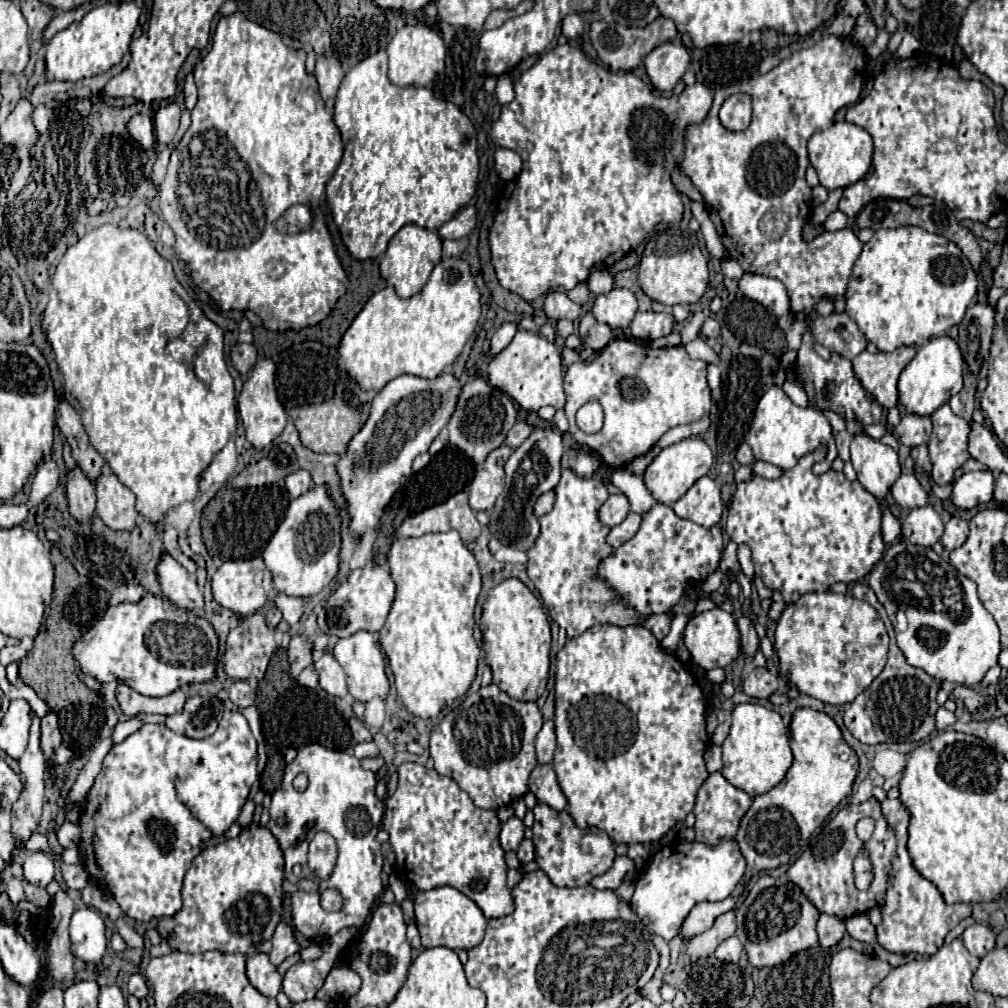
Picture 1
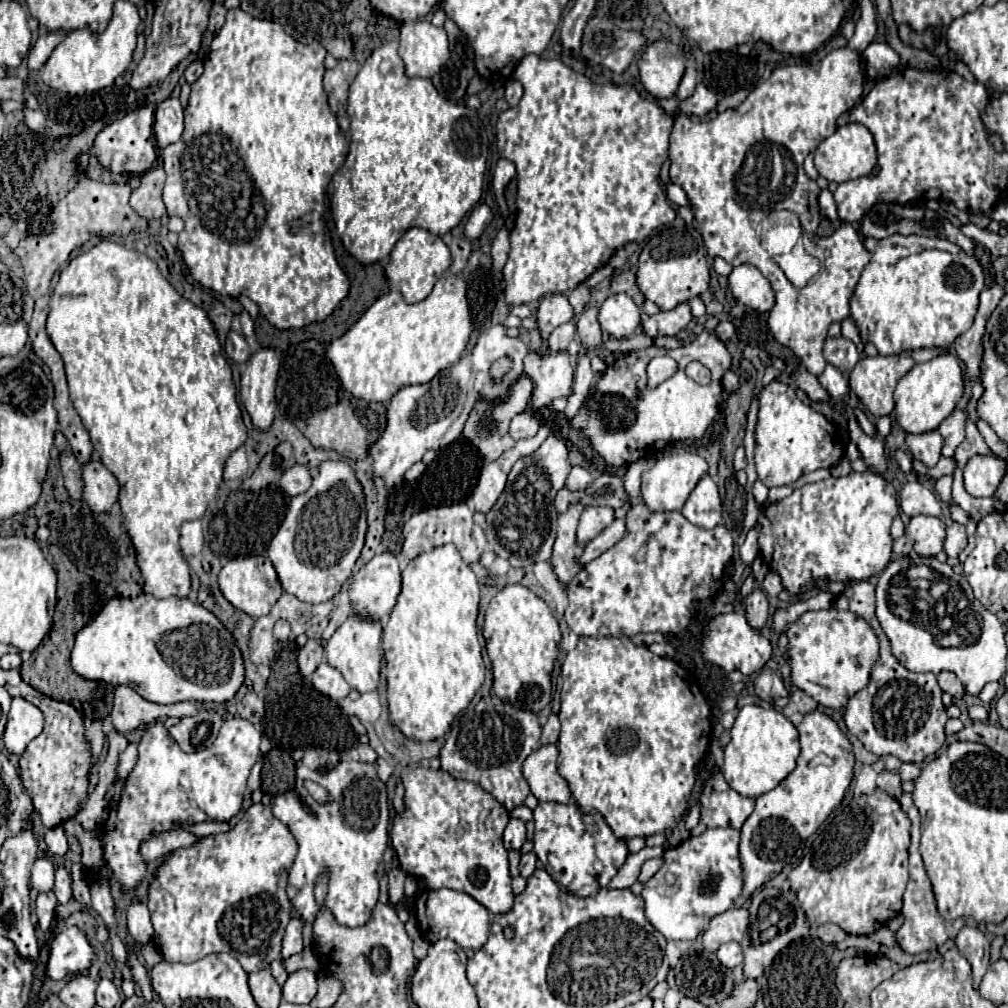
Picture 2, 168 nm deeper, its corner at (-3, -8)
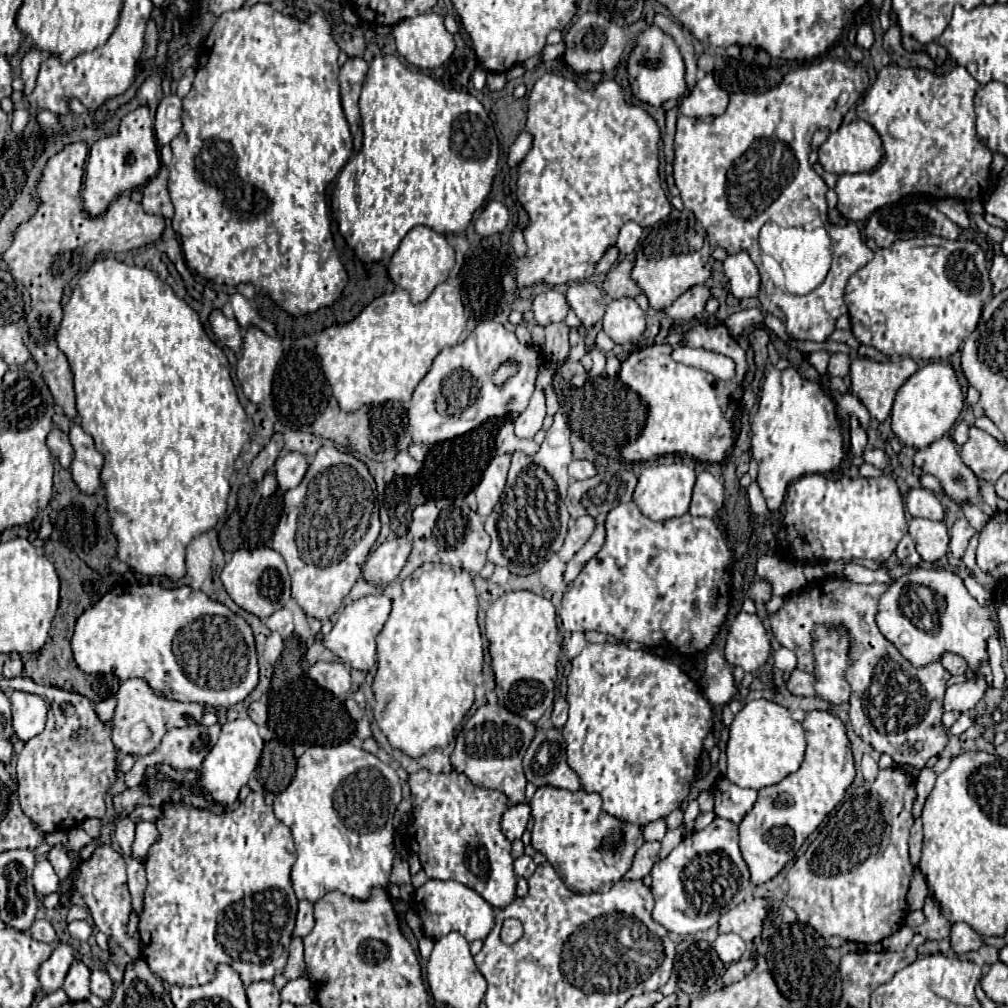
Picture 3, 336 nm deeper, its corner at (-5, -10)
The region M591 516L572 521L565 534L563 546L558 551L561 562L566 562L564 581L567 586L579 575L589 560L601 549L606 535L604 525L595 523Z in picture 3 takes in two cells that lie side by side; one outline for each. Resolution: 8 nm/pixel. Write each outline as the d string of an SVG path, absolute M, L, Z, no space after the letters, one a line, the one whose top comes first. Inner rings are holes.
M591 516L578 517L572 521L565 534L563 546L558 551L561 562L569 562L573 555L585 545L593 533L595 522Z
M597 524L594 526L593 533L585 545L573 555L569 562L566 562L566 568L564 568L564 581L567 586L572 584L573 580L579 575L579 572L585 567L585 564L597 555L605 541L605 535L606 529L604 525Z

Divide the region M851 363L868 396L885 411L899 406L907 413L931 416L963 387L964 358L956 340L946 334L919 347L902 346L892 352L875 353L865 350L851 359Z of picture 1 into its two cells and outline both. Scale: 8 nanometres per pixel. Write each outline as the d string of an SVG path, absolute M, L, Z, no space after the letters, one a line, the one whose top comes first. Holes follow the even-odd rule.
M946 334L917 347L916 356L904 367L898 379L899 407L902 411L914 415L931 416L934 411L949 403L949 399L961 391L963 366L964 358L956 340Z
M915 346L898 347L892 352L862 351L851 359L854 375L871 400L887 411L899 406L898 379L916 353Z

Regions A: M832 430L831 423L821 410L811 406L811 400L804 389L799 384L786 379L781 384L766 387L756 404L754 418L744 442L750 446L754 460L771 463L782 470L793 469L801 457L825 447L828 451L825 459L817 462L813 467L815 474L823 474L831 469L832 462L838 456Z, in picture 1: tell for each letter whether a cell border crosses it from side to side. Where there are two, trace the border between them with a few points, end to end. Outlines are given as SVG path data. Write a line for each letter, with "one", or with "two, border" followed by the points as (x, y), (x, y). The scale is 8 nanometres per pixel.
A: two, border (780, 384), (782, 390), (796, 404), (799, 406), (810, 405)

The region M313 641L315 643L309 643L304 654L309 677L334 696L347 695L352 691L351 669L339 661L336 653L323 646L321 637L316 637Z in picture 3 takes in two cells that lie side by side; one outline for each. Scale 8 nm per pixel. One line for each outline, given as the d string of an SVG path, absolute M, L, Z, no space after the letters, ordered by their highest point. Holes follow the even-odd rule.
M316 637L313 639L315 643L311 645L307 645L306 652L304 654L304 658L306 658L307 666L314 665L317 661L325 661L325 662L338 662L339 658L336 653L332 653L330 649L326 649L323 646L323 642L321 637Z
M317 661L307 668L309 677L332 695L343 697L352 691L351 669L342 662Z

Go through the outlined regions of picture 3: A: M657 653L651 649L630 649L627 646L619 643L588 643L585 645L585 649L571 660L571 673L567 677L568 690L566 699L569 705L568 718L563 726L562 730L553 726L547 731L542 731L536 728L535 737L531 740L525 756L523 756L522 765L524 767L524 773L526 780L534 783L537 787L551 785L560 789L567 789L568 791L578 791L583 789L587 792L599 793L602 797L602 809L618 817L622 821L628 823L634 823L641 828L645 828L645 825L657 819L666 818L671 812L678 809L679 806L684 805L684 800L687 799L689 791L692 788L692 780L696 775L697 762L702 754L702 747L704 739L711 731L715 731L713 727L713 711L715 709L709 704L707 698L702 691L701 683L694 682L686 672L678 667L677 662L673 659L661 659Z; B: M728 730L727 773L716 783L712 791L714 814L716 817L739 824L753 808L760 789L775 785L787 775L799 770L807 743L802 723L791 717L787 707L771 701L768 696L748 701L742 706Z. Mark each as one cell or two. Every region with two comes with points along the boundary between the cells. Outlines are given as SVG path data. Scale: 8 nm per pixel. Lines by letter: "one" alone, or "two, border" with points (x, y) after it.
A: two, border (562, 730), (561, 734), (565, 742), (567, 763), (579, 777), (582, 788)
B: two, border (724, 777), (740, 786), (753, 788), (757, 792)

